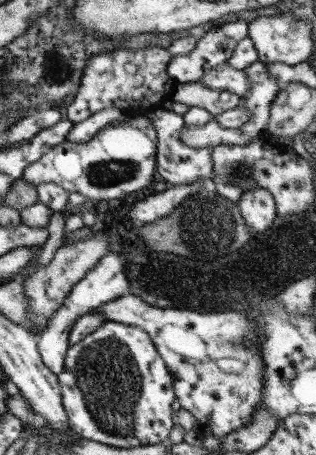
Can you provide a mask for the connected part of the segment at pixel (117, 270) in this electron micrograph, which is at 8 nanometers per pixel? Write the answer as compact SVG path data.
M109 252L95 266L94 270L91 270L79 281L63 307L59 307L59 311L49 319L47 327L39 335L38 348L45 365L53 373L59 375L66 371L65 361L69 348L71 348L69 336L71 336L71 330L73 330L75 322L85 314L91 313L95 308L99 308L101 304L119 299L121 295L127 295L131 291L131 283L129 283L129 277L127 277L127 265L129 265L127 253Z

